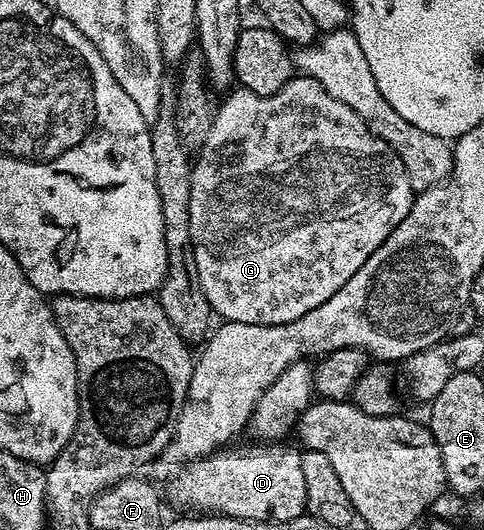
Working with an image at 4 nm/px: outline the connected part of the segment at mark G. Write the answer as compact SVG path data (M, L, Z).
M293 77L273 95L250 93L250 89L241 86L225 95L228 96L225 99L223 96L216 108L210 137L206 137L192 165L190 237L194 245L194 261L198 265L198 281L202 285L202 293L206 293L206 301L221 320L250 325L282 325L302 317L302 313L310 313L310 309L318 309L322 301L330 301L330 297L334 297L334 293L338 293L338 289L342 289L342 285L346 285L346 281L350 281L350 277L366 265L370 253L374 253L374 249L378 249L378 245L382 245L382 241L386 241L386 237L390 237L392 230L410 213L414 192L396 150L379 139L362 121L362 117L350 109L350 105L332 97L322 85L318 85L318 81Z

